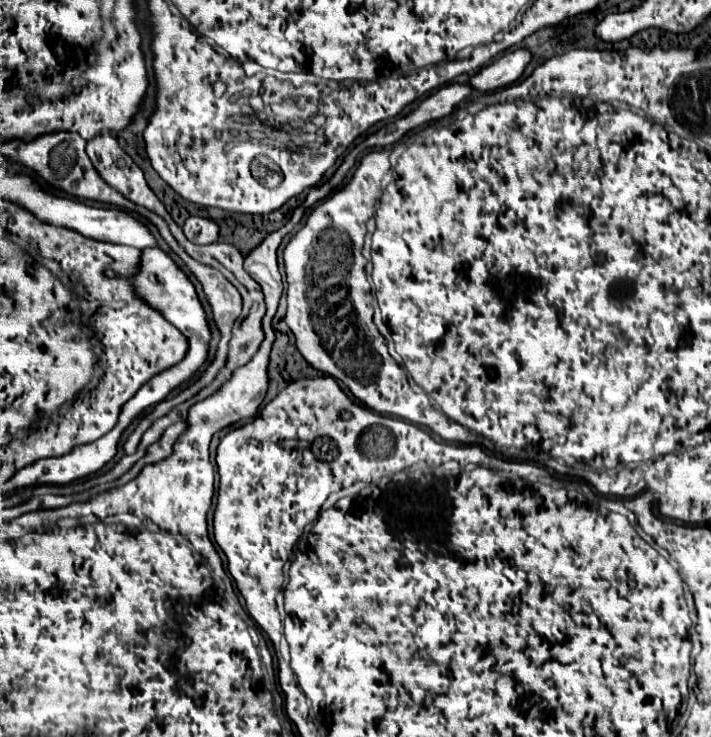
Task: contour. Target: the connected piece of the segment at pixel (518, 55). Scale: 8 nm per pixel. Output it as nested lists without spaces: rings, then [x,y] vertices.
[[[517,48],[513,52],[507,52],[493,64],[485,66],[479,74],[475,74],[469,84],[479,92],[493,92],[497,88],[513,84],[525,70],[525,66],[531,62],[531,52],[525,48]]]

